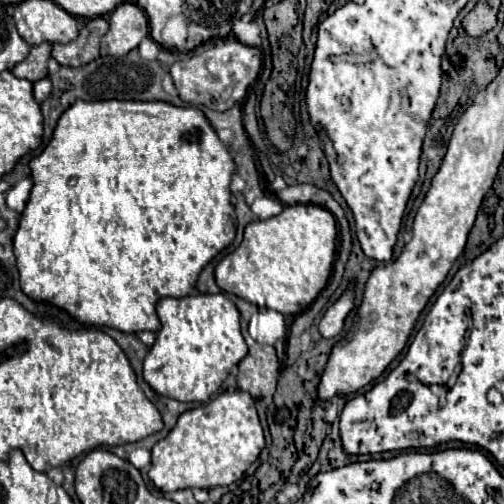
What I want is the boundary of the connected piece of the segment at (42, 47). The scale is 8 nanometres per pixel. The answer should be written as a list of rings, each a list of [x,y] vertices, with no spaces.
[[[43,42],[39,46],[33,46],[29,56],[19,62],[11,72],[17,76],[17,78],[25,78],[29,82],[37,82],[41,78],[47,76],[47,60],[51,56],[51,44]]]

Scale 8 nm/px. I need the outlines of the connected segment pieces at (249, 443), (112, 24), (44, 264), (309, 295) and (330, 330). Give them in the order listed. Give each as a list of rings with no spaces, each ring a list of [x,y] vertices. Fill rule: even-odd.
[[[241,390],[223,392],[207,404],[183,412],[169,436],[153,446],[149,480],[161,492],[229,486],[247,472],[263,448],[265,436],[253,398]]]
[[[123,2],[109,16],[109,32],[103,36],[103,46],[111,56],[125,56],[149,36],[149,22],[145,12],[131,2]]]
[[[75,100],[59,118],[51,142],[45,150],[29,162],[33,190],[29,202],[21,214],[19,230],[15,234],[15,256],[17,268],[21,274],[21,290],[33,300],[45,300],[53,306],[67,310],[73,318],[87,326],[111,326],[121,332],[157,332],[159,318],[155,316],[155,304],[165,298],[183,298],[195,286],[199,272],[209,264],[221,250],[225,250],[237,230],[237,214],[231,204],[231,176],[235,172],[235,162],[227,146],[219,140],[209,120],[199,108],[177,108],[169,102],[135,102],[135,100],[103,100],[103,102],[85,102]]]
[[[315,204],[285,206],[279,216],[247,224],[241,246],[215,268],[217,286],[241,300],[265,306],[285,316],[307,310],[327,286],[337,246],[335,216]]]
[[[345,290],[345,294],[341,296],[343,300],[337,300],[323,316],[321,324],[319,324],[319,332],[323,338],[335,338],[341,330],[343,330],[343,322],[345,316],[351,312],[353,308],[353,292]]]

